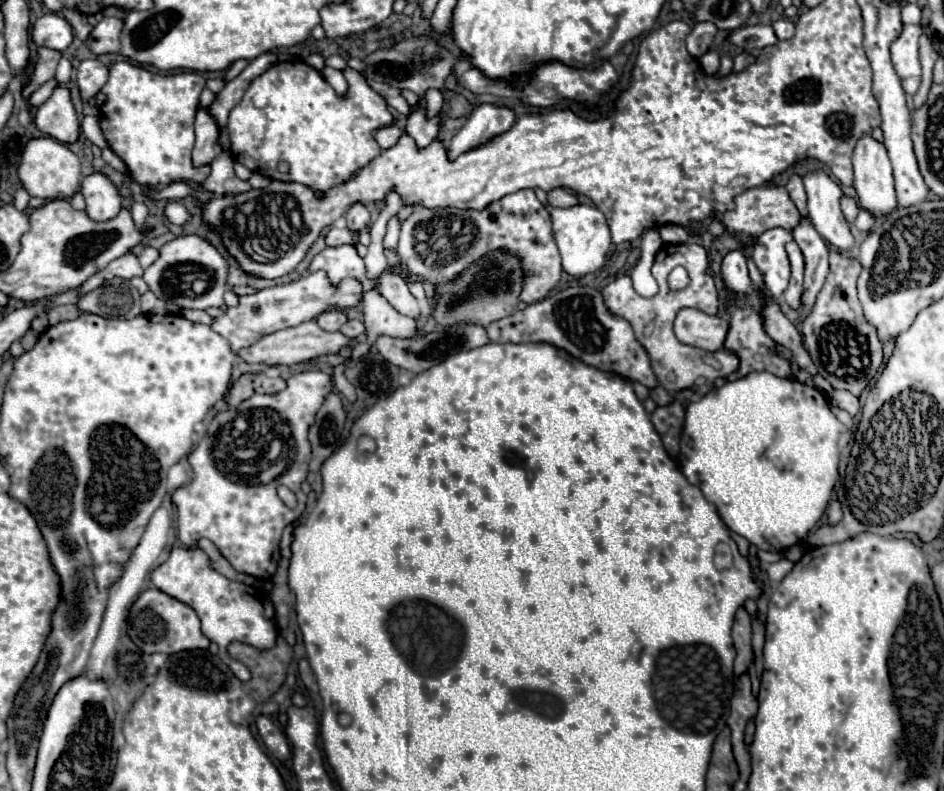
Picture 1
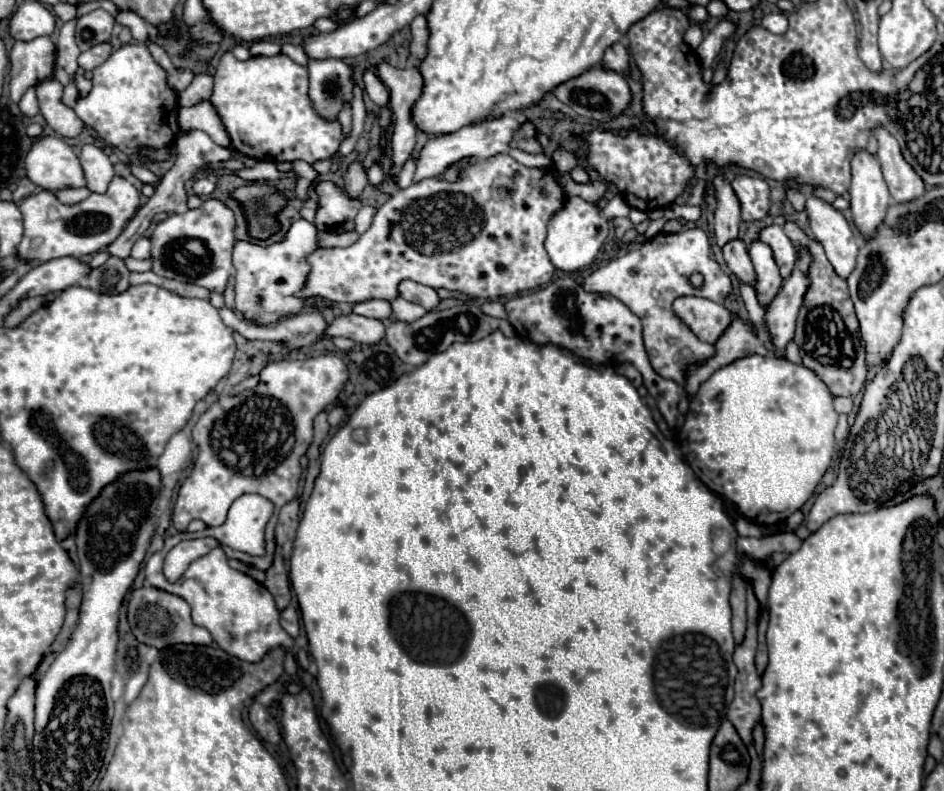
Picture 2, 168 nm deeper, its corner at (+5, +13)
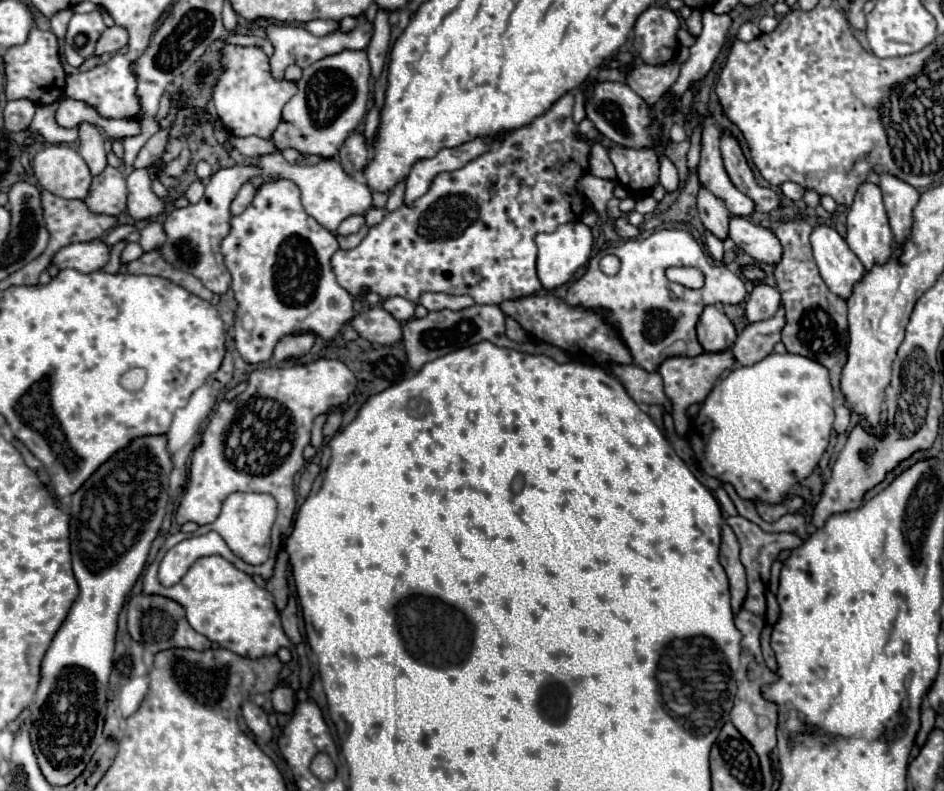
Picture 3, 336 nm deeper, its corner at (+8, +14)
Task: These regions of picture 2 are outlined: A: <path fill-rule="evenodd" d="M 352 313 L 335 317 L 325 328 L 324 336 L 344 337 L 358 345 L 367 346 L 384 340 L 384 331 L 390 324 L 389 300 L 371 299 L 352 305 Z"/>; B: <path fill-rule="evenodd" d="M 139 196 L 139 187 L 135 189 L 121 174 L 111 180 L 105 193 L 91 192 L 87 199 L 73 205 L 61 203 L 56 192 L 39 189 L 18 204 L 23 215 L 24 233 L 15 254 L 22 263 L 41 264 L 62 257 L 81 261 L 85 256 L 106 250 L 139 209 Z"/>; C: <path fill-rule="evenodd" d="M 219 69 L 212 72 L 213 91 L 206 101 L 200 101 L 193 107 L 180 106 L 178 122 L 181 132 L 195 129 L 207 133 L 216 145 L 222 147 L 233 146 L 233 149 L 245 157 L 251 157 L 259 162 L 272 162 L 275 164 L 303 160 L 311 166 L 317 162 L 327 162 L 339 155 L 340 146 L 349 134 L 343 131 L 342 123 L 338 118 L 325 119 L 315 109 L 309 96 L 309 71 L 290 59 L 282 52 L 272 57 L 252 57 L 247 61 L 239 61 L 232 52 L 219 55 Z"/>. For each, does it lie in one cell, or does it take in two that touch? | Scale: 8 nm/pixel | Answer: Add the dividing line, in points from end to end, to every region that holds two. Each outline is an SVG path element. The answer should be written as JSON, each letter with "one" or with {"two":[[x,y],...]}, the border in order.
{"A":{"two":[[352,313],[377,318],[386,325]]},"B":"one","C":{"two":[[208,99],[212,102],[219,115],[230,143]]}}

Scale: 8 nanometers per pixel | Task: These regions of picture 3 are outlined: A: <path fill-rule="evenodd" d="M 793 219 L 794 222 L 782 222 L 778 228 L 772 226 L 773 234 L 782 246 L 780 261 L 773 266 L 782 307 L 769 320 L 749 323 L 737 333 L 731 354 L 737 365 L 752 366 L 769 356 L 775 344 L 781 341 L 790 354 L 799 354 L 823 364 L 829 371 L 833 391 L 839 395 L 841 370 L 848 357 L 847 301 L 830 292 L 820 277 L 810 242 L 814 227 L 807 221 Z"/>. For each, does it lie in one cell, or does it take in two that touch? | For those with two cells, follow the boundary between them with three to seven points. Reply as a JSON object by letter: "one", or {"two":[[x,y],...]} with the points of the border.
{"A":{"two":[[783,306],[784,323],[780,333],[781,340]]}}

